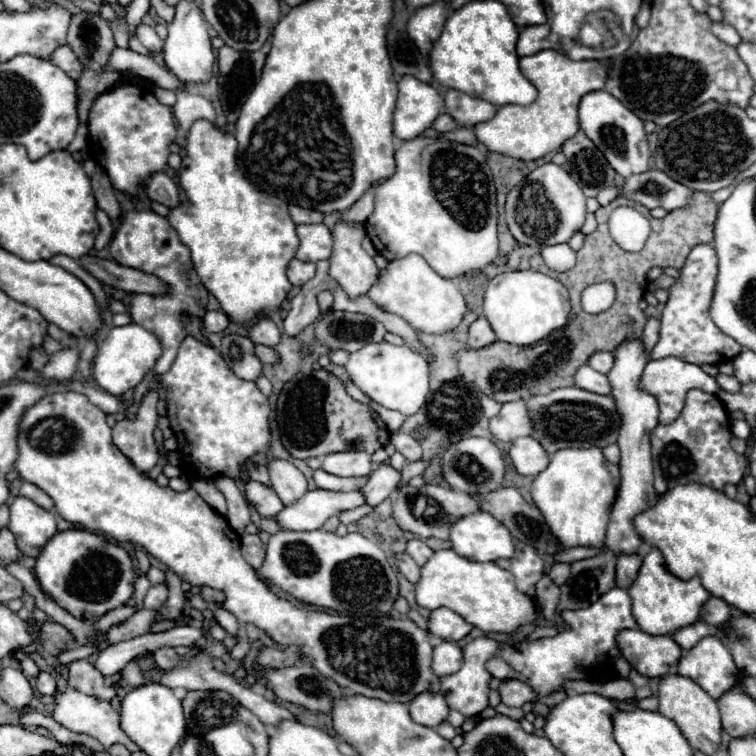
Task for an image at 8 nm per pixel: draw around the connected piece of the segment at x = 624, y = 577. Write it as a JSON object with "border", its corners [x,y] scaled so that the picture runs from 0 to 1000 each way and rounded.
{"border":[[[844,733],[817,735],[817,743],[815,743],[815,775],[831,780],[839,772],[841,762],[844,762],[847,746],[849,746],[849,738]]]}

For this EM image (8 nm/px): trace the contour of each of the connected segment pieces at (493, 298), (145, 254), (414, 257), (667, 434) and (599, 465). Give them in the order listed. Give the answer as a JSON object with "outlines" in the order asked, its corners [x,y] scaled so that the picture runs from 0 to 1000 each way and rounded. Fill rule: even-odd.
{"outlines":[[[[709,357],[667,360],[648,370],[640,389],[640,418],[659,450],[685,458],[701,458],[722,447],[730,437],[743,434],[754,418],[751,381],[735,368]]],[[[201,278],[167,280],[161,286],[156,307],[151,310],[151,315],[146,320],[146,333],[156,349],[201,362],[220,376],[220,386],[212,392],[172,389],[175,426],[204,439],[214,455],[214,471],[206,476],[206,484],[204,484],[204,492],[214,495],[228,484],[241,450],[249,444],[249,439],[246,439],[249,418],[270,418],[272,415],[275,384],[265,376],[265,368],[259,365],[259,357],[251,347],[251,333],[233,312],[233,304],[222,296],[220,288],[209,286]]],[[[542,336],[532,344],[513,347],[513,354],[508,357],[508,362],[503,362],[500,373],[489,381],[487,392],[508,413],[529,418],[550,439],[561,439],[561,442],[601,439],[614,423],[614,415],[619,410],[616,397],[606,384],[606,378],[598,370],[579,365],[569,354],[569,349],[553,336]]],[[[913,516],[907,521],[907,534],[897,556],[884,563],[868,563],[862,569],[862,606],[865,606],[865,646],[870,653],[884,651],[894,640],[923,638],[939,643],[950,651],[960,640],[976,640],[984,632],[989,608],[974,601],[966,590],[966,553],[950,524],[934,521],[929,516]]],[[[746,593],[733,598],[725,619],[706,632],[704,659],[743,722],[796,722],[817,643],[820,619],[804,611],[794,593]]]]}

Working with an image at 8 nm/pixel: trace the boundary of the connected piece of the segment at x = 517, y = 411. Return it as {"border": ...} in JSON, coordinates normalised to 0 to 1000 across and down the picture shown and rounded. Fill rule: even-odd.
{"border":[[[693,529],[667,534],[659,550],[648,556],[648,569],[664,585],[677,585],[688,577],[701,577],[704,550],[698,550],[698,534]]]}

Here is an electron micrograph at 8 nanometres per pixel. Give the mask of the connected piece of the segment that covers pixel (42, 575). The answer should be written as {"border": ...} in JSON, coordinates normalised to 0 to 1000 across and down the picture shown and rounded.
{"border":[[[108,698],[74,704],[48,738],[45,757],[56,780],[101,817],[132,817],[153,802],[167,799],[180,767],[175,738],[161,722]]]}

